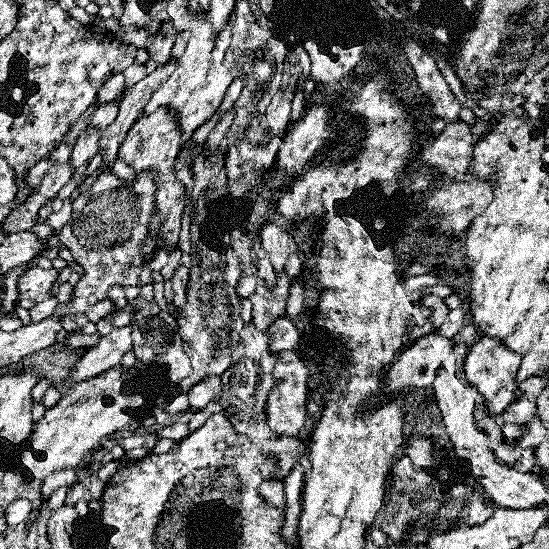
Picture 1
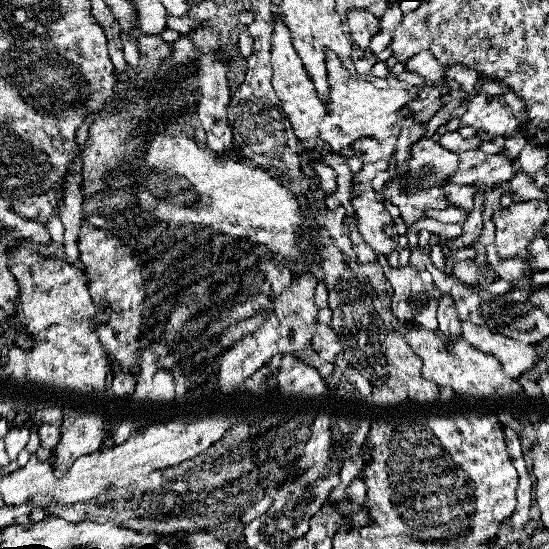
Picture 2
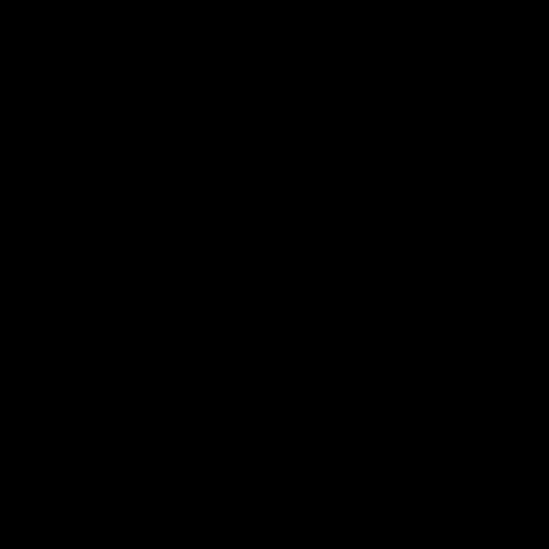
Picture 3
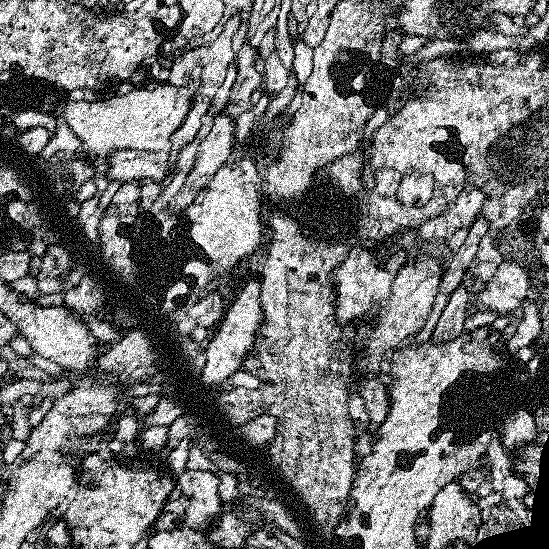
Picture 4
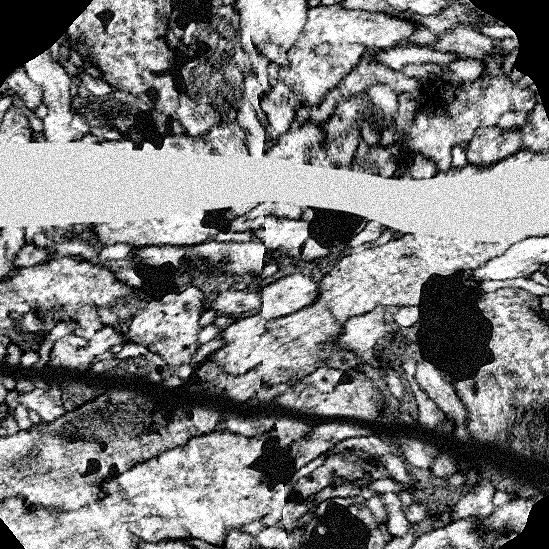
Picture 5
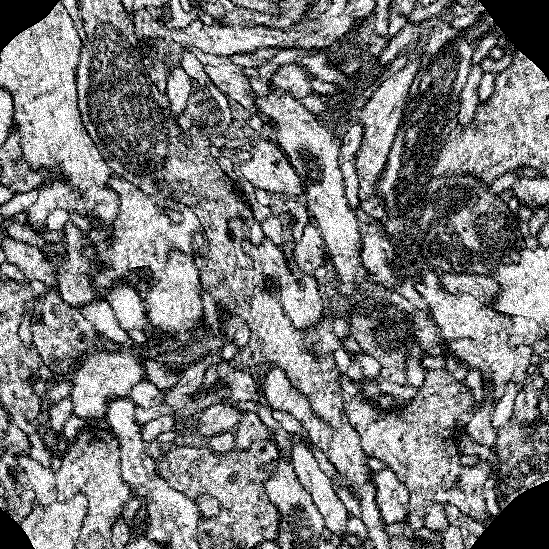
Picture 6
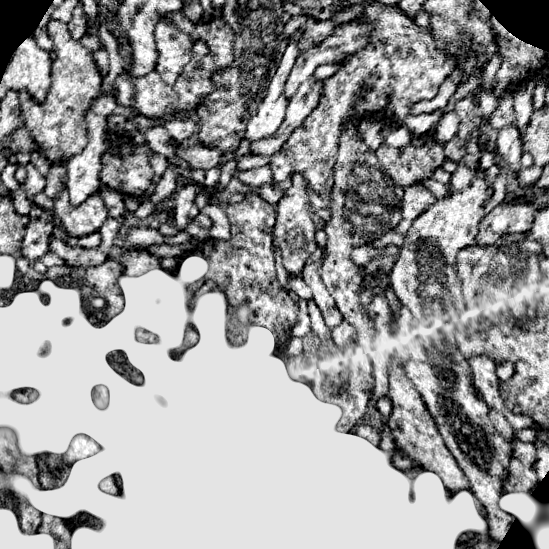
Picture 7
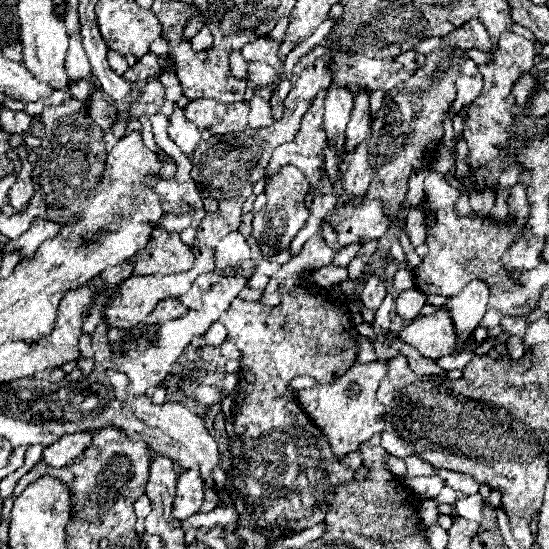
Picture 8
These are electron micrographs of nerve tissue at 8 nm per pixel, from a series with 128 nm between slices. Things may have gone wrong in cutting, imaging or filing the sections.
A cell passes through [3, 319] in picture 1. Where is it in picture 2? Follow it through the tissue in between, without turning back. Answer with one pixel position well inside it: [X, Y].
[540, 276]

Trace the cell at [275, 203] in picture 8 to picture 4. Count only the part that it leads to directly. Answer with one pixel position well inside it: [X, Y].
[225, 355]

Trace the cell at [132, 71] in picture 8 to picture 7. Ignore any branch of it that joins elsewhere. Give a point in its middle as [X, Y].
[507, 142]

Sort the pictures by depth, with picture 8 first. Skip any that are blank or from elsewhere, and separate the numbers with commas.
8, 7, 6, 5, 4, 2, 1

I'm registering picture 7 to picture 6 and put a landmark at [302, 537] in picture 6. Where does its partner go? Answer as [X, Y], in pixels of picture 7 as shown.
[264, 17]

